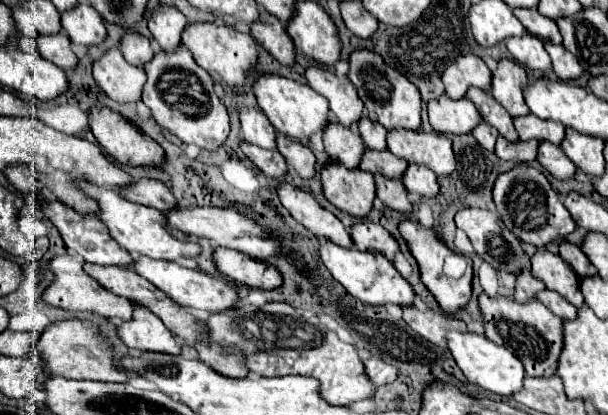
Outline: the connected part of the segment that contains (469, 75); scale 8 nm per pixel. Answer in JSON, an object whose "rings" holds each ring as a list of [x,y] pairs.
{"rings":[[[464,55],[446,69],[442,75],[446,93],[450,99],[466,97],[470,87],[478,87],[482,91],[490,91],[492,87],[492,73],[488,65],[476,55]]]}

